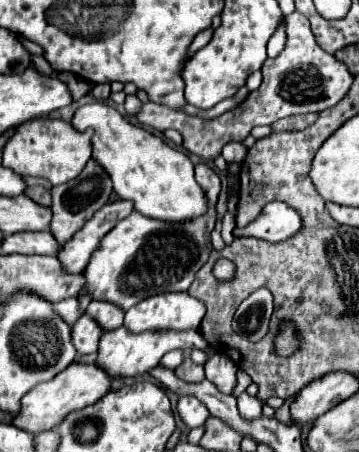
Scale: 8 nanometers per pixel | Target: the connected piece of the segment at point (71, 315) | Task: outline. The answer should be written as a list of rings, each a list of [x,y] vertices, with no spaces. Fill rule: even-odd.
[[[68,298],[68,300],[60,300],[54,304],[56,312],[60,312],[60,316],[64,316],[64,320],[72,326],[80,316],[82,312],[78,310],[78,298]]]

